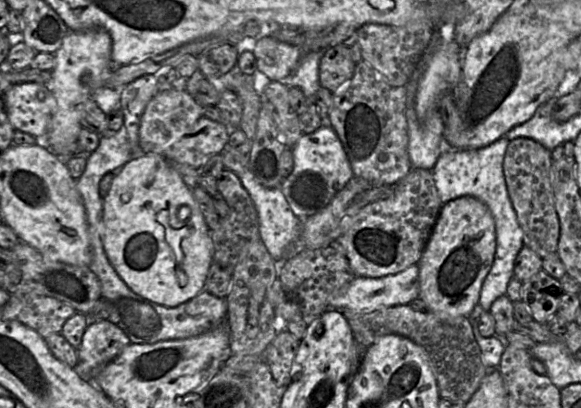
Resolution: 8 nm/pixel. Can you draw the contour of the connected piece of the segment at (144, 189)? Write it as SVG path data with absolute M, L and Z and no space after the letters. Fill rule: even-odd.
M141 154L128 161L114 176L108 194L103 201L103 222L104 222L104 250L110 264L115 269L119 277L136 294L146 298L154 303L166 306L176 307L197 296L205 289L205 281L209 268L212 264L213 243L210 236L204 216L199 205L193 196L192 189L185 184L181 175L174 167L174 164L164 157L156 154ZM182 206L190 209L190 215L185 220L178 218L178 211Z

